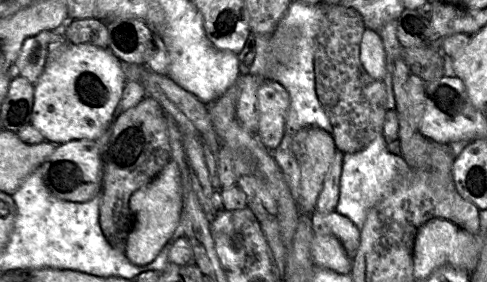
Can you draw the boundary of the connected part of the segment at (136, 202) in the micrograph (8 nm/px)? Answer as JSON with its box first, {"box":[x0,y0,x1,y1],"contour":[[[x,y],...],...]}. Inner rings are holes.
{"box":[125,159,183,265],"contour":[[[172,159],[148,184],[137,190],[130,198],[129,206],[133,215],[133,227],[127,239],[125,254],[135,265],[151,263],[173,236],[179,225],[183,207],[182,173]]]}

